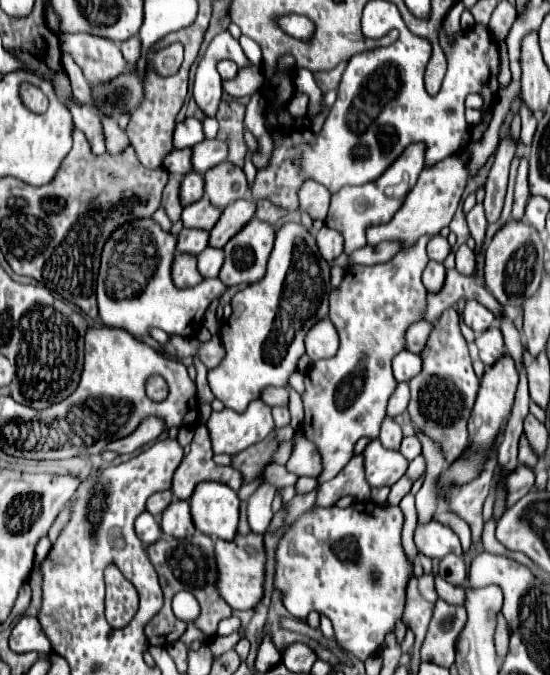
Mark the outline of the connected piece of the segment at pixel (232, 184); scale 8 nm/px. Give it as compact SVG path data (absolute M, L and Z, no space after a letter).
M222 162L210 168L204 176L204 192L210 198L210 202L220 210L226 208L228 202L246 198L248 190L250 186L244 170L232 162Z

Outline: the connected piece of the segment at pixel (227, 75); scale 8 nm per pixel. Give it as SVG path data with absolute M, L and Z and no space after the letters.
M222 60L218 64L218 72L220 72L222 80L234 80L238 76L238 66L232 60Z

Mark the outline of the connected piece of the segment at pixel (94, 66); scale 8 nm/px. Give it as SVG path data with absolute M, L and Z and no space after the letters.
M60 34L58 38L60 38L62 52L72 54L72 58L82 68L82 72L90 84L108 82L108 80L124 74L128 68L128 62L122 58L118 42L110 42L108 38L94 38L92 34Z

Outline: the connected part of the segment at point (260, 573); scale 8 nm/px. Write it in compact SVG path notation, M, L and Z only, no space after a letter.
M238 534L232 542L216 540L216 560L218 560L218 588L222 598L232 610L252 610L264 596L264 574L266 574L266 548L262 534Z

